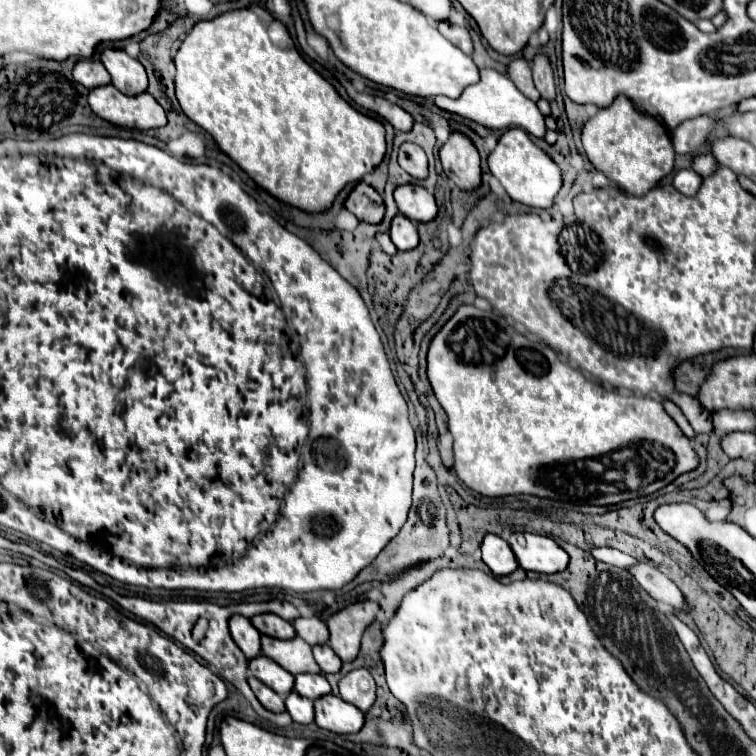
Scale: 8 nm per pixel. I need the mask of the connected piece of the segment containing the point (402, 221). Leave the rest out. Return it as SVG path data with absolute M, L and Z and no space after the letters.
M401 212L395 214L389 234L391 234L391 240L397 244L397 250L411 250L419 244L415 224L407 216L403 216Z

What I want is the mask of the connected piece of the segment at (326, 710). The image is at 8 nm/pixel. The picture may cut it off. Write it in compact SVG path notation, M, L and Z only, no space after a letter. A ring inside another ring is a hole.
M327 694L315 700L315 722L319 728L337 732L337 734L351 734L359 732L363 726L363 712L353 704L347 704L339 696Z

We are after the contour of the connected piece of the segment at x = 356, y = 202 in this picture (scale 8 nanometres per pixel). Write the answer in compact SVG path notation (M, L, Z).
M359 182L347 196L345 200L345 208L349 212L353 212L359 220L369 222L369 224L377 224L383 220L385 214L385 206L383 206L383 198L365 182Z

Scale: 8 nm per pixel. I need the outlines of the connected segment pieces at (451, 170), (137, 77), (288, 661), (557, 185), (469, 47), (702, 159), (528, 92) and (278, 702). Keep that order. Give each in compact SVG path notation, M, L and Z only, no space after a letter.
M459 130L451 132L449 140L439 150L445 174L461 188L471 190L481 184L479 152L471 138Z
M105 48L101 52L101 62L111 74L111 82L119 92L135 96L147 90L147 72L143 64L137 58L131 58L125 50Z
M261 636L261 650L265 656L273 658L293 676L301 672L321 672L319 664L313 658L311 646L299 636L291 640L275 640L271 636Z
M509 128L503 132L495 150L489 154L489 168L513 200L531 208L551 208L553 198L563 186L563 172L557 162L543 152L527 132L519 128Z
M441 22L441 24L439 24L439 32L441 32L451 44L455 44L457 48L461 48L467 56L473 54L473 40L471 40L471 34L469 34L467 28L455 26L455 24L451 24L451 22Z
M703 154L703 156L697 156L695 162L693 162L693 170L701 176L711 176L715 170L717 170L719 162L715 162L713 154Z
M515 58L511 64L509 64L509 78L515 82L515 86L531 100L539 100L539 92L533 84L533 78L531 78L531 66L525 58Z
M249 678L249 686L251 686L251 690L255 692L255 696L257 696L257 700L267 708L267 710L271 710L271 712L283 712L285 710L285 702L283 702L283 698L277 694L277 692L273 692L269 686L265 686L261 680L257 680L257 678Z

